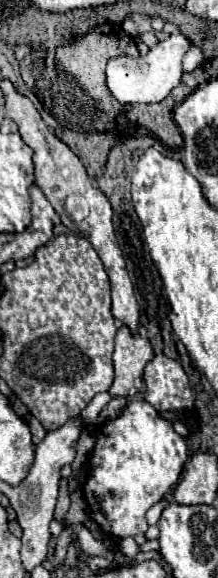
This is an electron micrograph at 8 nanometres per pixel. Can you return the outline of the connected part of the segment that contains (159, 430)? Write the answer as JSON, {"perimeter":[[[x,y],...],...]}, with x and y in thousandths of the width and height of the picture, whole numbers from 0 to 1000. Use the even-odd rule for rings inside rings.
{"perimeter":[[[619,690],[555,711],[555,718],[463,739],[445,770],[417,787],[417,815],[381,839],[390,863],[417,877],[427,898],[491,919],[555,933],[555,953],[583,964],[638,957],[610,929],[674,919],[665,888],[812,836],[858,794],[858,766],[803,749],[794,732],[748,725],[729,711]]]}

